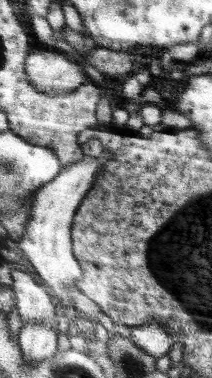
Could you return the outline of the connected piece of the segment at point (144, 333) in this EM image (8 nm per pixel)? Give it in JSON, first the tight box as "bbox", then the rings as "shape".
{"bbox":[128,323,173,359],"shape":[[[156,323],[150,325],[131,326],[128,331],[130,338],[144,353],[158,359],[168,354],[173,345],[173,337],[164,326]]]}

